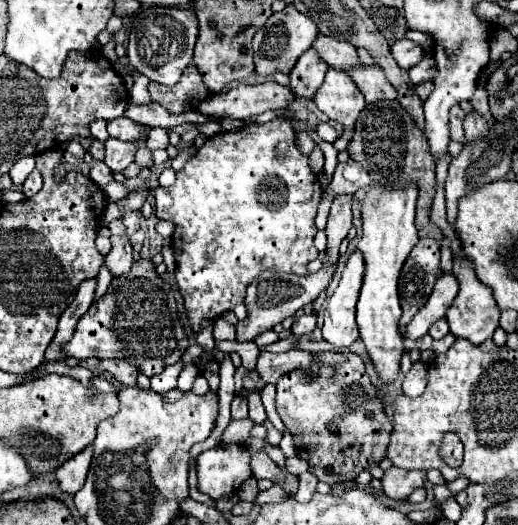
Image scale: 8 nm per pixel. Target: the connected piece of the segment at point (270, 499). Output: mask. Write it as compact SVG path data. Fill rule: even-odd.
M274 485L272 489L268 489L268 491L260 491L258 493L258 499L256 499L256 505L266 505L266 503L278 503L278 501L284 501L284 499L288 499L290 495L282 489L282 487L278 487L278 485Z

